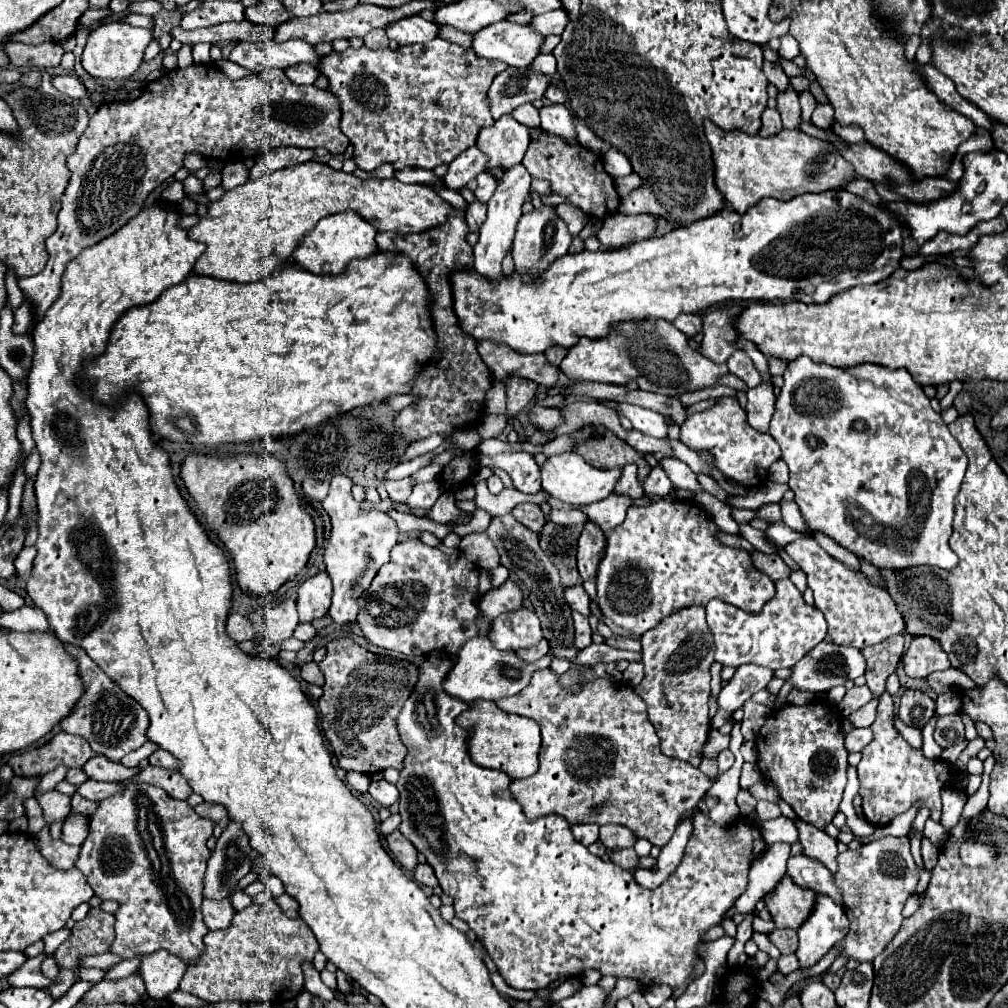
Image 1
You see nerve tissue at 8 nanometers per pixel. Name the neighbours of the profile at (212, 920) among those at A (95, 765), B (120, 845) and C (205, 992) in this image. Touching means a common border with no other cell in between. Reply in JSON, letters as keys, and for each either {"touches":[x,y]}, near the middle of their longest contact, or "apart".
{"A":"apart","B":{"touches":[202,915]},"C":{"touches":[227,927]}}

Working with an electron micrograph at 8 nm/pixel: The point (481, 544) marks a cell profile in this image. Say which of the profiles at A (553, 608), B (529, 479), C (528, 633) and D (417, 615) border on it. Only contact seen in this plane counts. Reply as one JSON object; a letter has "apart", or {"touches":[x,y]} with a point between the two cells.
{"A":{"touches":[494,545]},"B":"apart","C":"apart","D":{"touches":[469,559]}}

